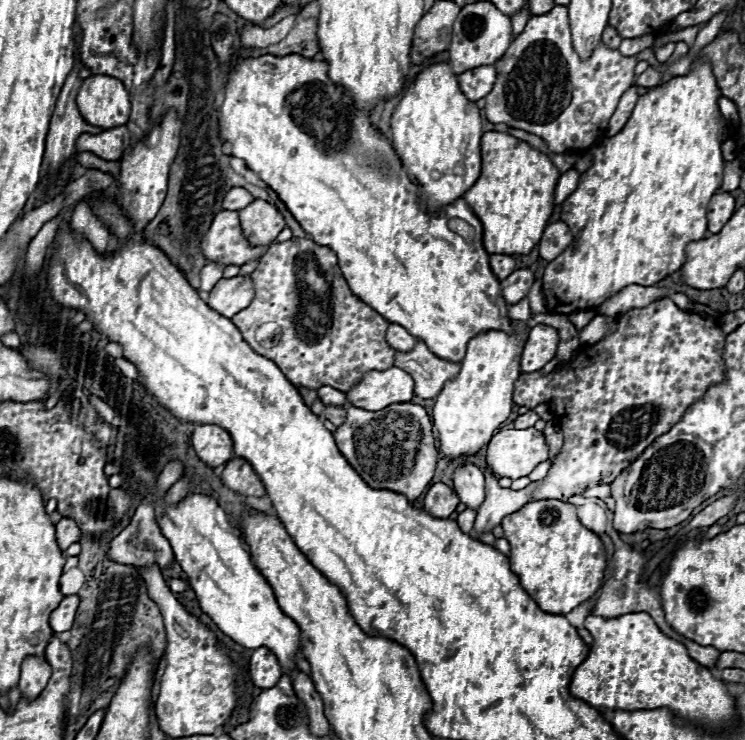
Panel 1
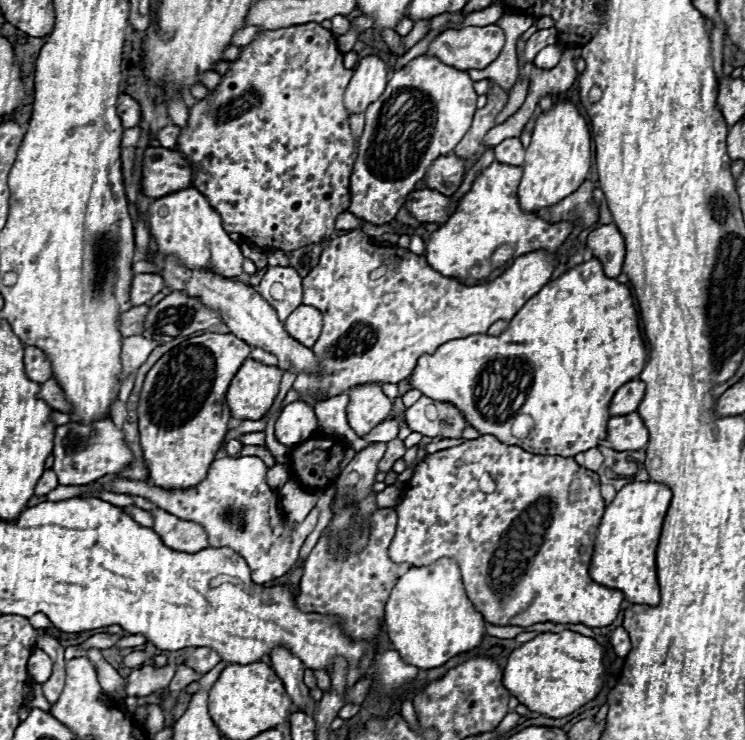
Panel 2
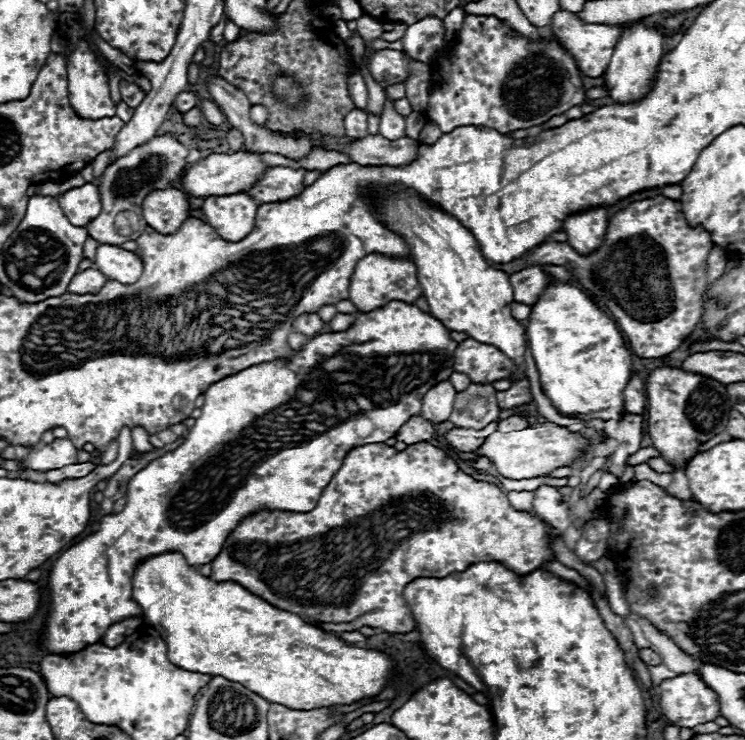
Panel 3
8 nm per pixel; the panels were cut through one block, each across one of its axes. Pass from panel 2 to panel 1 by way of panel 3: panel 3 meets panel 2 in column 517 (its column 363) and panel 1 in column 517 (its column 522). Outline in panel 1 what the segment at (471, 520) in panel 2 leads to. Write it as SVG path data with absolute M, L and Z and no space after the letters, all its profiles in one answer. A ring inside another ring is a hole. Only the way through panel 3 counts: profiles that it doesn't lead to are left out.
M562 500L528 502L522 510L506 516L502 528L510 542L510 566L542 610L568 614L600 590L606 570L606 552L600 538L580 524L572 504Z

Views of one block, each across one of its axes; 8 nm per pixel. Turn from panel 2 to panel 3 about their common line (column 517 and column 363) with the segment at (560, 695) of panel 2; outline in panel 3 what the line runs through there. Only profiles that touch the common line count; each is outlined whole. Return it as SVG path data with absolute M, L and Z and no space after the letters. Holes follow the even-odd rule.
M164 552L142 560L132 574L132 598L142 608L144 622L162 634L168 646L168 658L174 666L240 682L268 702L292 710L328 708L370 698L384 688L392 674L392 660L386 654L350 646L338 636L306 624L296 614L270 606L236 582L214 582L202 576L194 566L188 566L180 552Z

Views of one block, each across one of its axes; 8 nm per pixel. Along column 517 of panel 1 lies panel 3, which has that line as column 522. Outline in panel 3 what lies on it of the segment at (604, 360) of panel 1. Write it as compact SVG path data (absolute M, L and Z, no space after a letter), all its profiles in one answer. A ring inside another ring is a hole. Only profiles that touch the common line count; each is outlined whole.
M522 380L522 382L514 384L512 388L508 388L504 392L498 392L496 398L498 398L498 408L502 408L502 410L522 406L522 404L530 404L532 402L530 384L528 384L528 380Z

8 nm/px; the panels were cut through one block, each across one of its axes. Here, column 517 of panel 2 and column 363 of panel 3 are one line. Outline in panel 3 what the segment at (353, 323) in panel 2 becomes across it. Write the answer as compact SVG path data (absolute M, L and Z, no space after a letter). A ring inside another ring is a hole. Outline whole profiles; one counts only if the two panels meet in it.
M370 254L362 258L352 274L350 280L350 294L348 300L356 306L358 312L372 312L376 308L382 308L384 304L392 300L400 302L410 302L414 304L420 296L424 296L424 290L418 288L418 278L416 278L416 266L408 260L390 260L378 254Z

